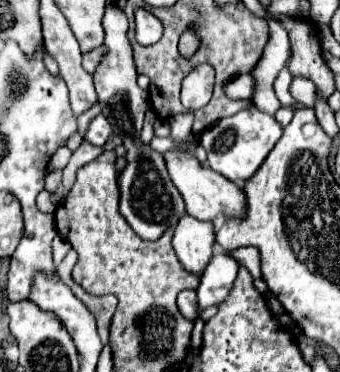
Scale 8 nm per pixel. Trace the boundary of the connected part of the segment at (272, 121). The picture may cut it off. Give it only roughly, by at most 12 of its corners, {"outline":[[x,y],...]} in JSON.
{"outline":[[254,104],[200,134],[208,166],[244,182],[282,126]]}

